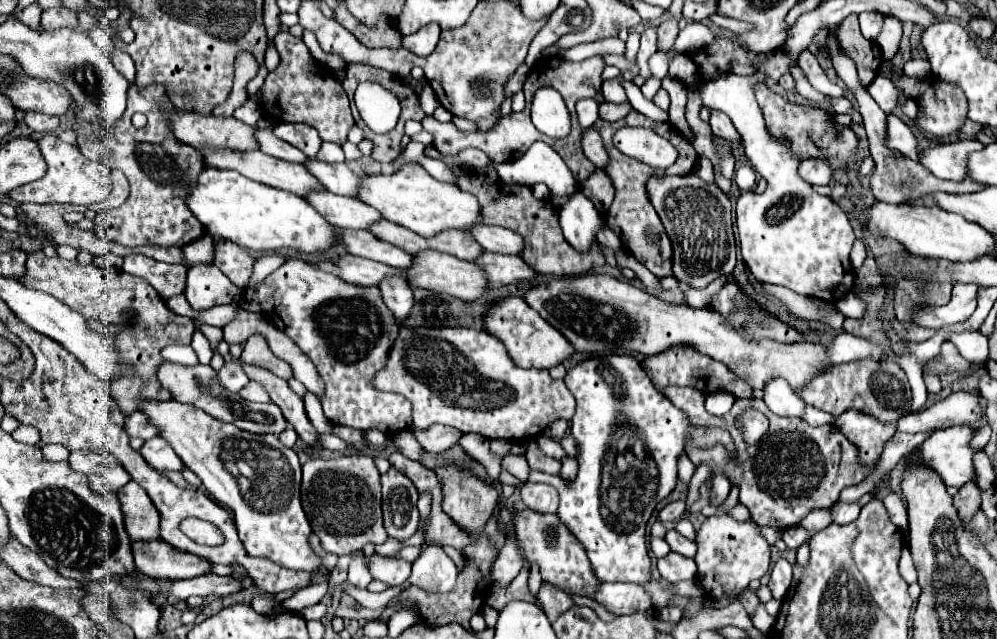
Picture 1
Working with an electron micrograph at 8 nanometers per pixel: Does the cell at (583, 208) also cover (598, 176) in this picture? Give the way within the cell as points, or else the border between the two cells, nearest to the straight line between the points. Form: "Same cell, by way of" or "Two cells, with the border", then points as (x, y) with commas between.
Two cells, with the border (579, 189), (589, 199), (592, 199), (592, 202), (596, 205), (596, 208), (600, 211), (600, 214), (604, 215)

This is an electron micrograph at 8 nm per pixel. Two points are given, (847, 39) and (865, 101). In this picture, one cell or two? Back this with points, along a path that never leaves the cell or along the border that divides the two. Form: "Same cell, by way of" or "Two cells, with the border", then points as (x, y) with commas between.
Two cells, with the border (828, 39), (834, 38), (839, 49), (855, 62), (859, 81), (864, 88), (867, 88)

